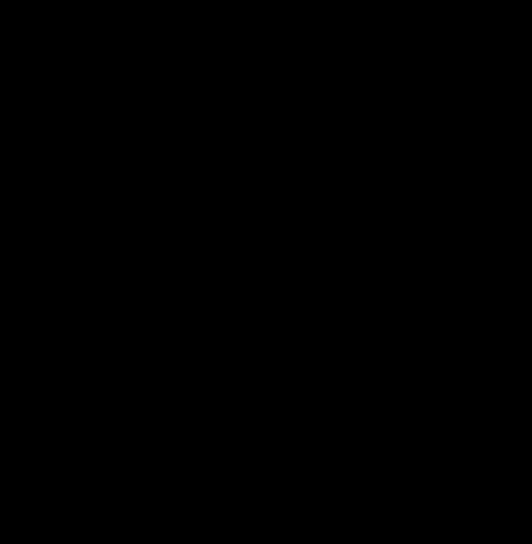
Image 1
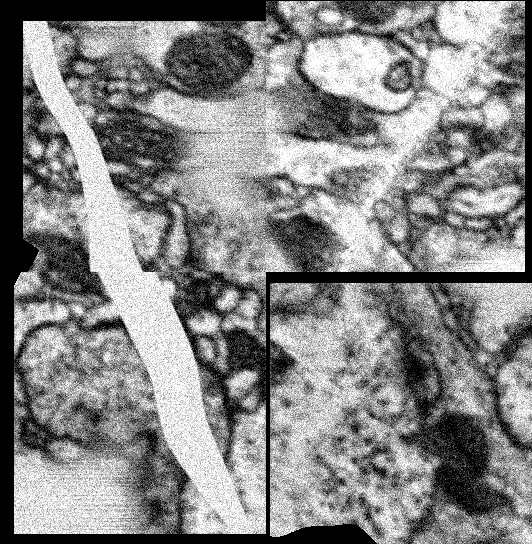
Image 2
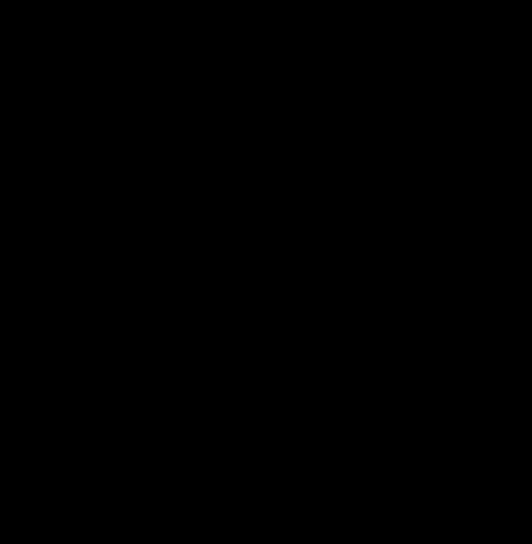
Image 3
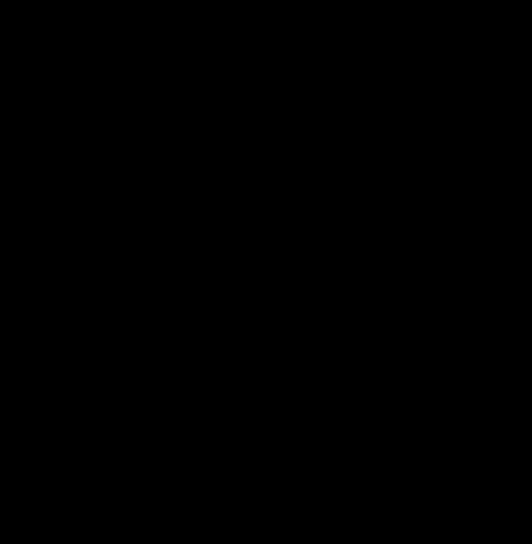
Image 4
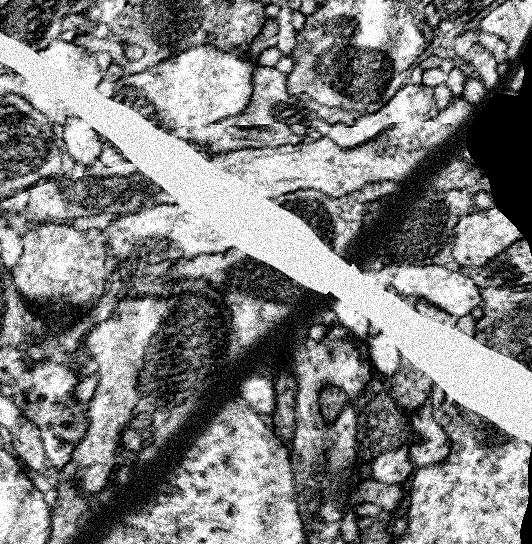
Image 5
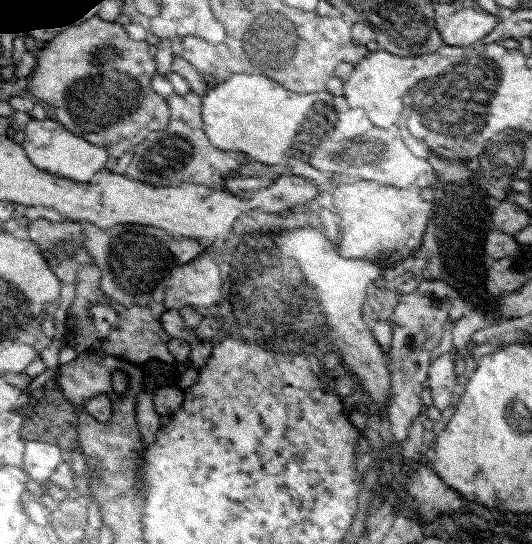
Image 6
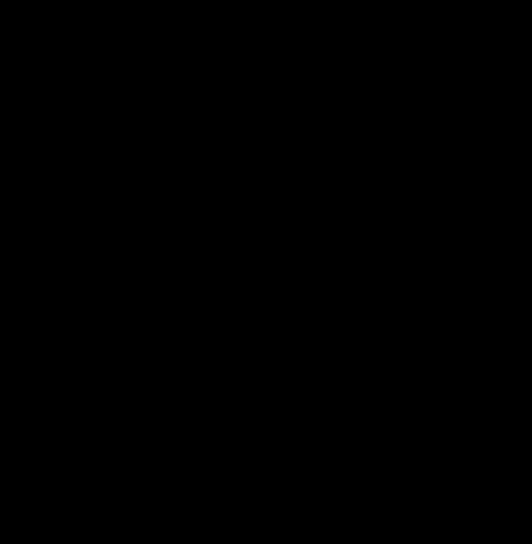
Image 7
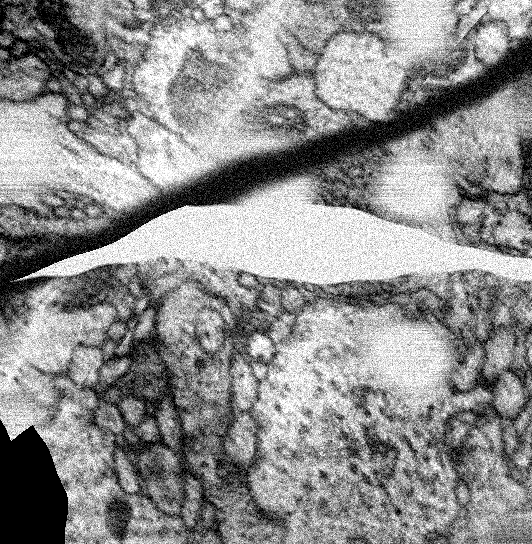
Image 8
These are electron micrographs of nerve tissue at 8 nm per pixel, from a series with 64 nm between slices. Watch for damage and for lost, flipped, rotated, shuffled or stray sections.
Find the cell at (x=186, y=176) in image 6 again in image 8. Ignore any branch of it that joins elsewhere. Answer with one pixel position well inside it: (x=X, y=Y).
(x=284, y=127)

